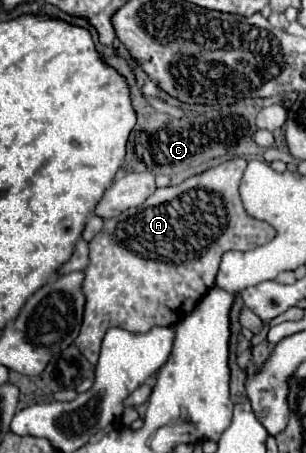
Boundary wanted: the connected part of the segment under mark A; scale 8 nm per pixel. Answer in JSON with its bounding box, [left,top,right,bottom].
[77,159,275,365]

